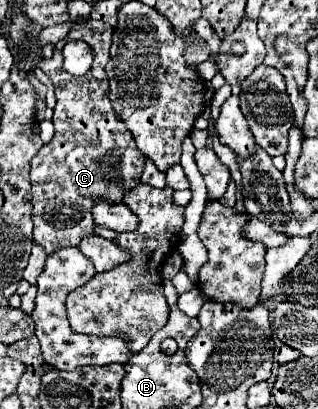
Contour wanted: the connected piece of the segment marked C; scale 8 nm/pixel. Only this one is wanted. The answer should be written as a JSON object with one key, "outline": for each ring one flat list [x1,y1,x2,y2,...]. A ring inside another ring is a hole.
{"outline":[[87,20,79,22,73,26,73,30,63,38,61,42,55,44,55,52,51,58,41,58,39,68,51,78,55,86,55,114,53,114,53,124,55,124,55,134,51,142,43,144,43,148,35,154,31,160,31,194,33,194,33,238,35,242,47,252,53,254,61,248,67,246,79,246,79,242,91,234,95,234,95,222,91,216,91,210,95,202,105,200,107,204,119,204,123,200,123,194,139,184,145,156,137,150,135,140,131,132,127,132,127,126,115,116,111,102,107,100,107,74,105,74,105,64,109,60,109,46,111,46,111,36,113,28,105,22,99,20],[71,40,83,40,91,46,93,50,93,64,91,70,85,76,73,76,65,72,63,68,63,46]]}

